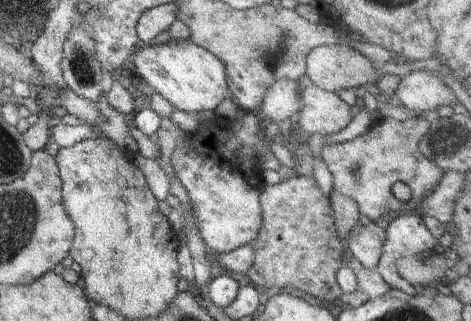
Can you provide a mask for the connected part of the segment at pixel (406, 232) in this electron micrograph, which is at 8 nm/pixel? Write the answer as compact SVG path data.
M419 212L399 214L391 217L386 231L382 254L376 270L389 287L412 296L417 288L404 281L395 266L399 257L413 257L427 249L439 248L437 240L430 234Z

